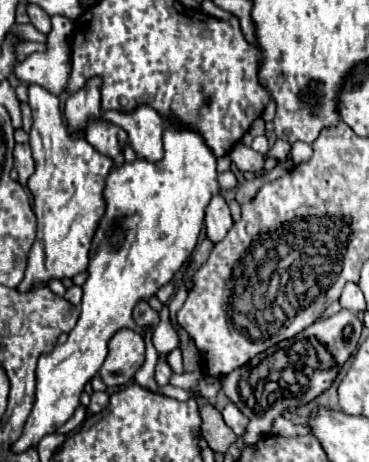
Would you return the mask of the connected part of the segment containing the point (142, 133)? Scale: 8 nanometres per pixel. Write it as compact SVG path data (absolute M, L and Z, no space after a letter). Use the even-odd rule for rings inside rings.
M140 106L134 112L104 112L102 114L108 124L116 124L128 132L128 144L136 152L138 158L144 160L160 160L164 156L162 134L164 122L158 112L150 106Z

